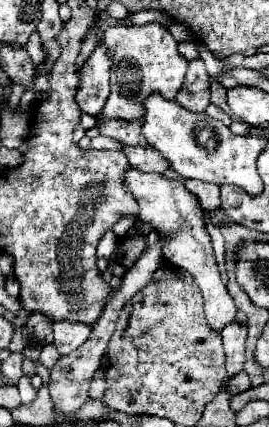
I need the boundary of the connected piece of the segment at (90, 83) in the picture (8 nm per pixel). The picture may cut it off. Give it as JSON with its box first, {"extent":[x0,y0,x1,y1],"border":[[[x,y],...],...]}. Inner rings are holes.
{"extent":[75,43,113,117],"border":[[[99,43],[81,67],[81,87],[75,95],[75,101],[83,113],[93,117],[101,113],[109,95],[109,69],[113,63],[107,53],[107,47]]]}

